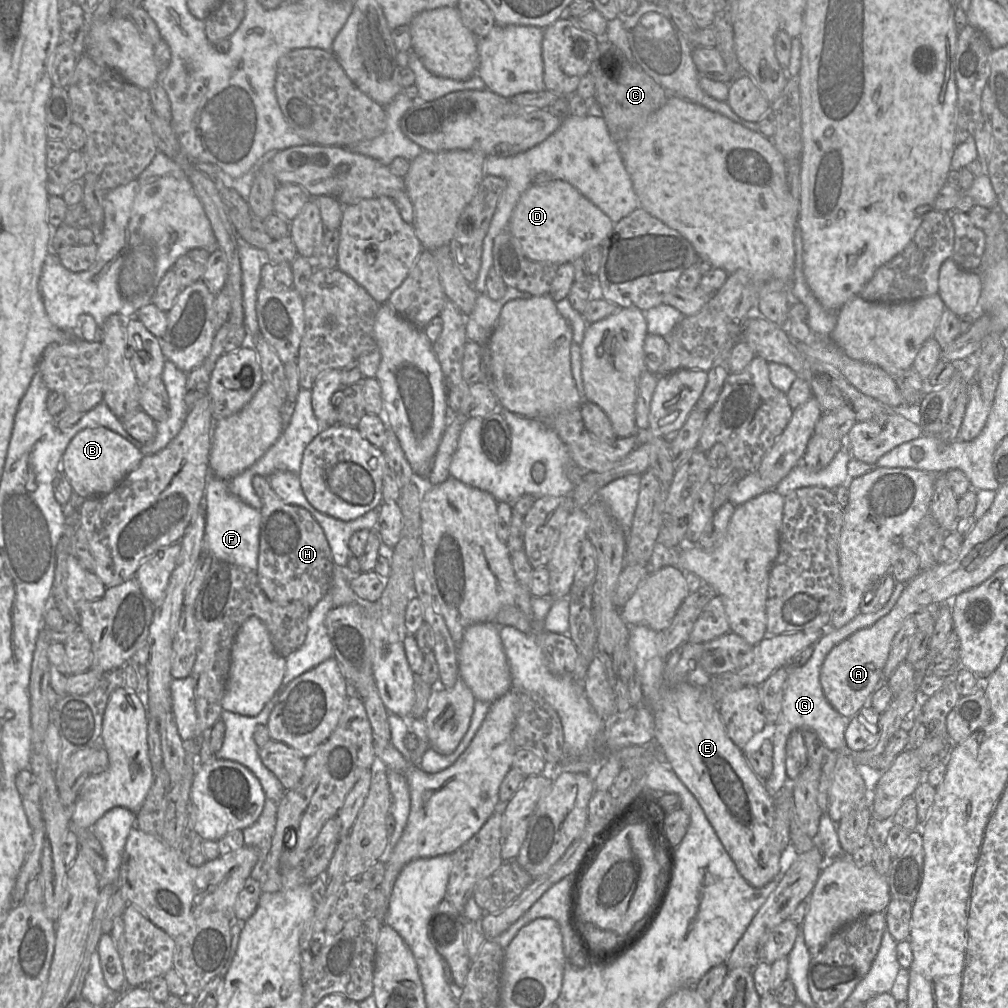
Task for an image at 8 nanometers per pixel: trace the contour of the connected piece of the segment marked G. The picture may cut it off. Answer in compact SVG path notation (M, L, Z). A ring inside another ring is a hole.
M896 582L891 597L879 611L869 614L858 613L850 622L841 628L827 629L818 642L815 643L811 657L803 666L794 667L791 666L791 662L788 665L788 675L784 685L781 711L773 724L768 724L766 727L764 726L760 731L765 731L766 734L771 732L773 735L773 740L771 741L773 746L773 769L771 775L764 780L764 786L772 798L776 796L785 784L790 785L791 783L785 772L785 748L788 736L792 731L813 730L828 750L837 753L846 752L845 730L850 718L842 716L826 699L820 683L822 664L833 647L858 630L873 625L883 616L888 614L899 599L904 587L905 583Z

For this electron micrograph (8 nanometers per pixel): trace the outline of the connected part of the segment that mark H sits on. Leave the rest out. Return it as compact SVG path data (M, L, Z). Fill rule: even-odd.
M254 476L252 485L262 502L256 571L259 586L272 602L301 602L312 609L329 591L334 572L333 558L324 532L306 509L284 503L271 488L267 477Z

